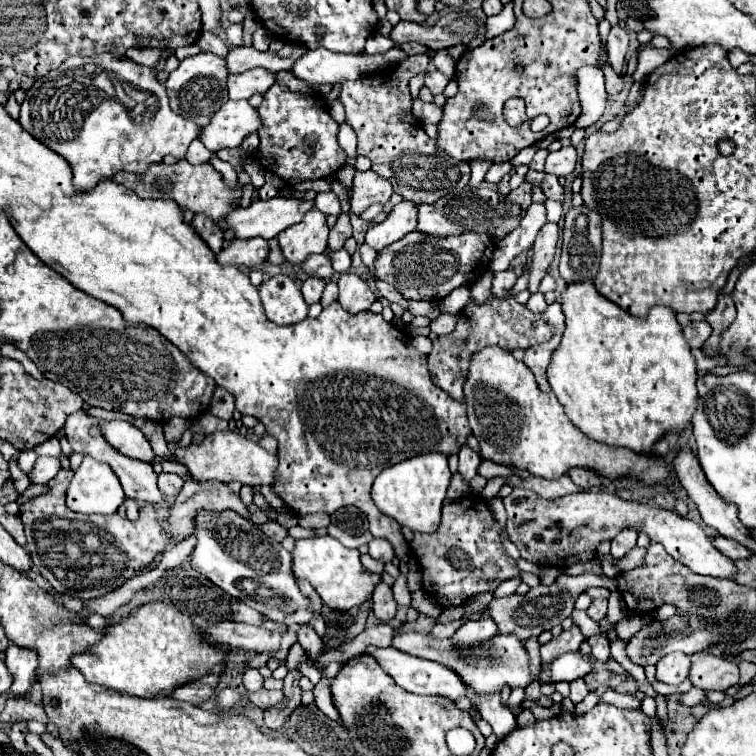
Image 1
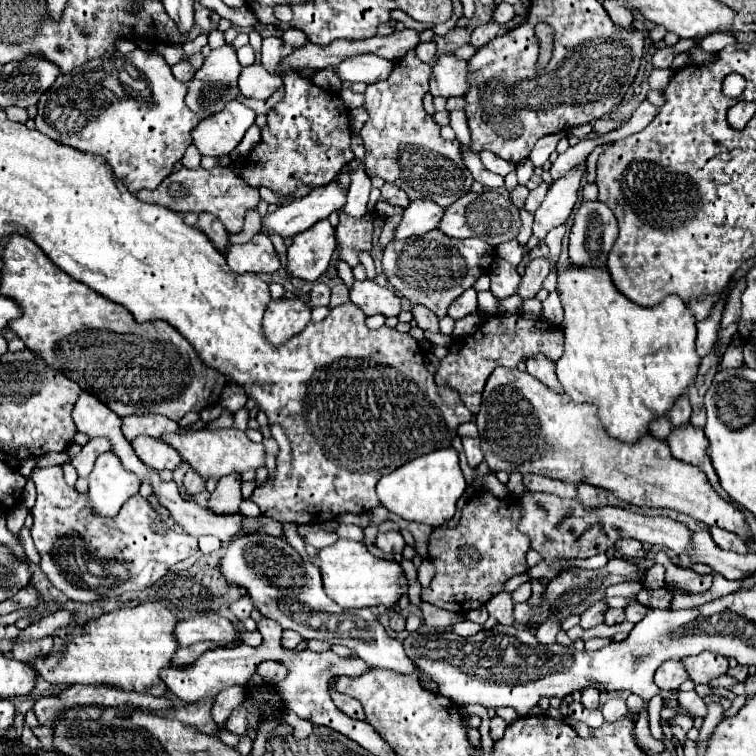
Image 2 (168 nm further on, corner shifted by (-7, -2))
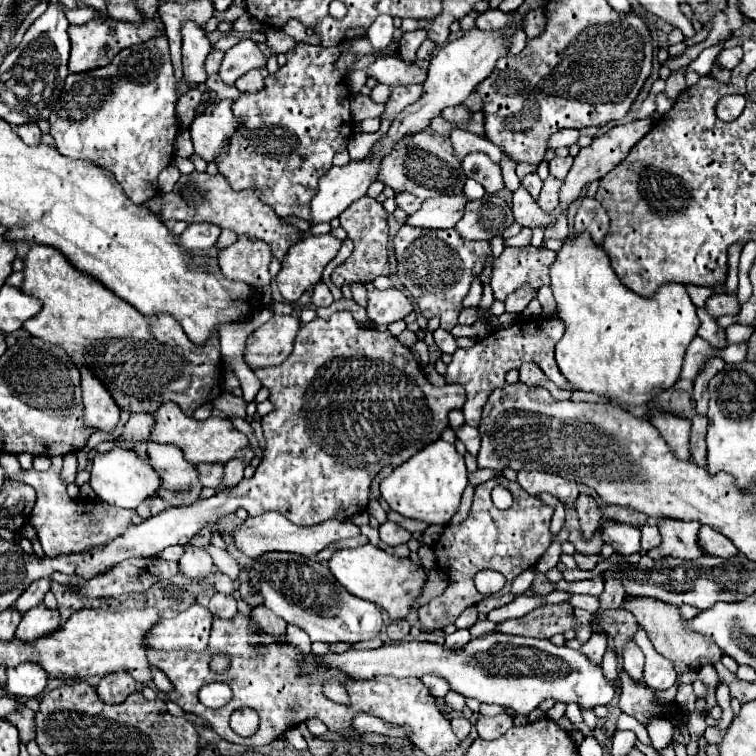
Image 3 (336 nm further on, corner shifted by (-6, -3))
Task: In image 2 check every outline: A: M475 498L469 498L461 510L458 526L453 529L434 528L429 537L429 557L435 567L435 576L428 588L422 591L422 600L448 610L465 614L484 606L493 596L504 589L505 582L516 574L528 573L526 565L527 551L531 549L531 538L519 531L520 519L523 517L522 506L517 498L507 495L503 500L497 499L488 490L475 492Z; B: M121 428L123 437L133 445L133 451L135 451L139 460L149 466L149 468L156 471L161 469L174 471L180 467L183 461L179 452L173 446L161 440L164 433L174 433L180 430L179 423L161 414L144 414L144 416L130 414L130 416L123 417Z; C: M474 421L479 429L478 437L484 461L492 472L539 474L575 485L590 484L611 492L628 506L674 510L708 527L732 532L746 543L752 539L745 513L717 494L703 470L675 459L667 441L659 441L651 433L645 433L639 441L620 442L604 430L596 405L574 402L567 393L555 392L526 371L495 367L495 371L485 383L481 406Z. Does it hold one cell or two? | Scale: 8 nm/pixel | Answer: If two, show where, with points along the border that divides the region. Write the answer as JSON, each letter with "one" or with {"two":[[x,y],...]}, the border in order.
{"A":"one","B":{"two":[[160,437],[142,434],[135,437],[130,443]]},"C":"one"}

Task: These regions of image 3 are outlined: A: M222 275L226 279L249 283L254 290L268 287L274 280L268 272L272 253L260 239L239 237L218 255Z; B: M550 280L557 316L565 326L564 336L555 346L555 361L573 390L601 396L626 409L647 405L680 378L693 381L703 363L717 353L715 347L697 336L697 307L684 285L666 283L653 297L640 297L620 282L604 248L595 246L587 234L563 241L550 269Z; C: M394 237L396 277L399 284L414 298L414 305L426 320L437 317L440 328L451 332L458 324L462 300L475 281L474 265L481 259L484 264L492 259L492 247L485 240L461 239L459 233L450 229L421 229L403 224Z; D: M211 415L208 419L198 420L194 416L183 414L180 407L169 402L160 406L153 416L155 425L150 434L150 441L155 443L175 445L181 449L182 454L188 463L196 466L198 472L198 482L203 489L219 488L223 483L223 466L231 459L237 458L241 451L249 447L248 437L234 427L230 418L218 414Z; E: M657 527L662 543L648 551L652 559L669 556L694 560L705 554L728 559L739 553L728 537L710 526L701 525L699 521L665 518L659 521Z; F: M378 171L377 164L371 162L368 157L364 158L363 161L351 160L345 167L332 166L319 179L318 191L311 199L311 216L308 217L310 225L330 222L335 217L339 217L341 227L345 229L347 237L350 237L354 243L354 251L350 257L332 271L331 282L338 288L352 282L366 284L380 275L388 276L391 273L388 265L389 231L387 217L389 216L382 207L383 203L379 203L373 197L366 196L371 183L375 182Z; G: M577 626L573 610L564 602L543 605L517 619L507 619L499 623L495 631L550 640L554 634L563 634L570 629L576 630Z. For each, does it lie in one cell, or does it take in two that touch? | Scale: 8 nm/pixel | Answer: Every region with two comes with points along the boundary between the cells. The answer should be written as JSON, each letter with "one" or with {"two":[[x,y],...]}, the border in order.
{"A":"one","B":{"two":[[696,335],[686,347],[679,372],[680,377]]},"C":"one","D":{"two":[[196,466],[200,463],[212,462],[217,462],[222,466]]},"E":{"two":[[701,525],[698,532],[698,543],[705,553]]},"F":{"two":[[365,196],[354,200],[339,216]]},"G":"one"}

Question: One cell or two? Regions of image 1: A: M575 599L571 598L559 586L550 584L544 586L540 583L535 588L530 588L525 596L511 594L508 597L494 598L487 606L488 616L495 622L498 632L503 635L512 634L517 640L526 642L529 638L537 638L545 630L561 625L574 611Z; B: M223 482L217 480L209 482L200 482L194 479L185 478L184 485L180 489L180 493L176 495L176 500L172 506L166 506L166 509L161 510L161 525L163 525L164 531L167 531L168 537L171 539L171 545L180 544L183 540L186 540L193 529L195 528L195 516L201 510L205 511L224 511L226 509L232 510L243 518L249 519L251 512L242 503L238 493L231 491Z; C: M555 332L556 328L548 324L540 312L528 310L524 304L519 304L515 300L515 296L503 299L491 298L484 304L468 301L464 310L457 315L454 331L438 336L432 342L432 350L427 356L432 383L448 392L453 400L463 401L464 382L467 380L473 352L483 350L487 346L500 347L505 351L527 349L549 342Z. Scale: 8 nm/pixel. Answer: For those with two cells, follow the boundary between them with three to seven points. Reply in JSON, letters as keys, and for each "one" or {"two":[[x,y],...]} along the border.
{"A":"one","B":"one","C":"one"}

